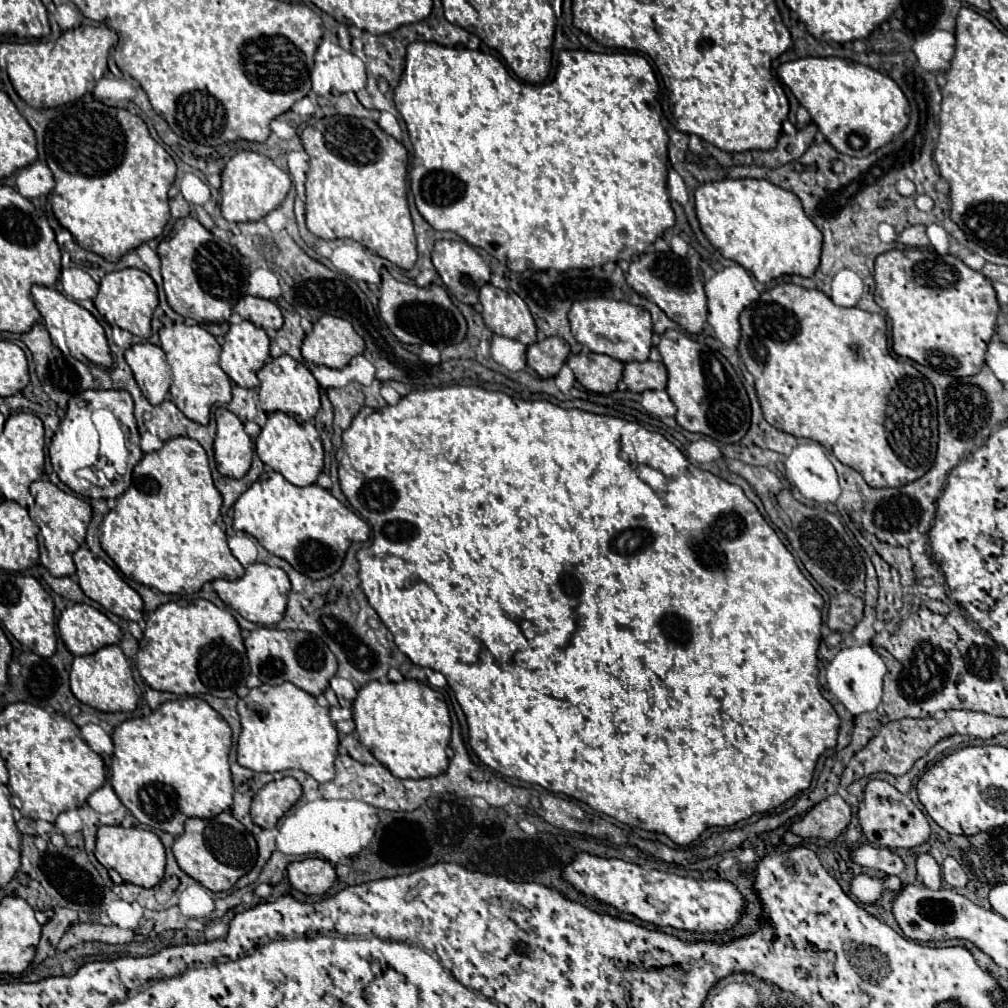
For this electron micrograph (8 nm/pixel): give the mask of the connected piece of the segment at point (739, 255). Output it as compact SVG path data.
M740 178L706 182L694 192L695 211L710 244L728 260L742 264L758 282L782 274L814 276L820 264L822 232L804 214L800 198L768 180Z

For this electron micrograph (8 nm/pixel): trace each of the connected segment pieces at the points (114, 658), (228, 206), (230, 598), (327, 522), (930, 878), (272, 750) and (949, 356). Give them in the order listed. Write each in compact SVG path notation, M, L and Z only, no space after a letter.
M104 646L94 654L76 656L70 670L70 686L80 702L100 712L132 712L138 704L132 668L120 646Z
M252 150L238 152L236 156L232 156L228 160L226 168L222 170L222 188L220 188L222 214L230 222L260 220L282 204L290 186L292 186L292 182L290 182L288 172L278 168L268 156L256 154Z
M254 562L246 568L246 574L238 580L214 580L214 590L220 596L220 600L234 608L242 618L262 624L262 626L272 626L278 624L278 620L282 620L284 610L286 610L286 600L288 600L288 592L290 592L290 580L286 576L286 572L278 566L268 566L268 564L260 564Z
M270 468L236 500L234 530L254 536L270 554L284 558L294 570L312 580L338 572L350 544L366 542L370 536L370 526L328 490L318 484L298 488Z
M920 854L916 858L916 870L918 870L918 876L920 880L926 884L926 886L940 886L942 884L942 876L940 876L940 866L938 862L932 858L932 856L924 856Z
M290 682L280 686L262 684L238 700L242 734L238 740L238 764L254 772L282 772L298 768L318 782L334 778L334 758L338 754L338 730L330 720L330 710L320 706L314 696Z
M908 248L908 250L890 250L876 258L876 290L874 302L890 316L892 320L892 350L910 358L926 368L932 368L938 374L946 376L974 376L984 366L984 352L996 330L996 318L1000 312L996 292L992 282L968 268L962 258L952 254L936 254L932 248Z

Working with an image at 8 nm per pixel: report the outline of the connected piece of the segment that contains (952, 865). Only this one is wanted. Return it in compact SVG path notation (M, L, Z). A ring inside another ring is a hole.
M948 856L948 858L942 862L942 876L949 885L955 888L962 888L968 882L966 870L964 870L962 865L959 864L955 858L952 858L952 856Z

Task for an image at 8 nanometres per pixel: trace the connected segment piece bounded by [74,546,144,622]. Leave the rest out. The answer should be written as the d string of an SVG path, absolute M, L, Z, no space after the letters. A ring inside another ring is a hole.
M80 546L76 552L74 552L74 564L76 564L76 576L78 576L78 582L80 582L80 588L84 590L84 594L88 598L92 598L94 602L98 602L100 606L104 606L108 612L124 618L124 620L134 620L134 622L140 622L144 618L144 602L140 598L140 594L130 588L124 578L112 568L108 566L102 558L94 556L88 546Z

